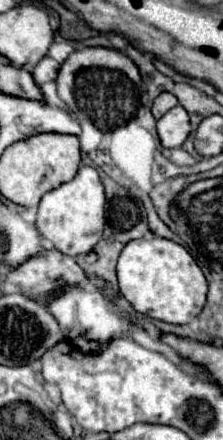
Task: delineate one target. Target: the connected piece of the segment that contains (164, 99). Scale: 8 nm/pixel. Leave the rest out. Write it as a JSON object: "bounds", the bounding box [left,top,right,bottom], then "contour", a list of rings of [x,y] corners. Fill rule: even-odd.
{"bounds":[153,92,179,120],"contour":[[[161,92],[157,98],[155,98],[155,102],[153,102],[153,116],[155,116],[155,120],[159,120],[165,112],[169,112],[173,106],[177,106],[179,102],[177,102],[177,98],[173,96],[173,94],[169,94],[169,92]]]}

